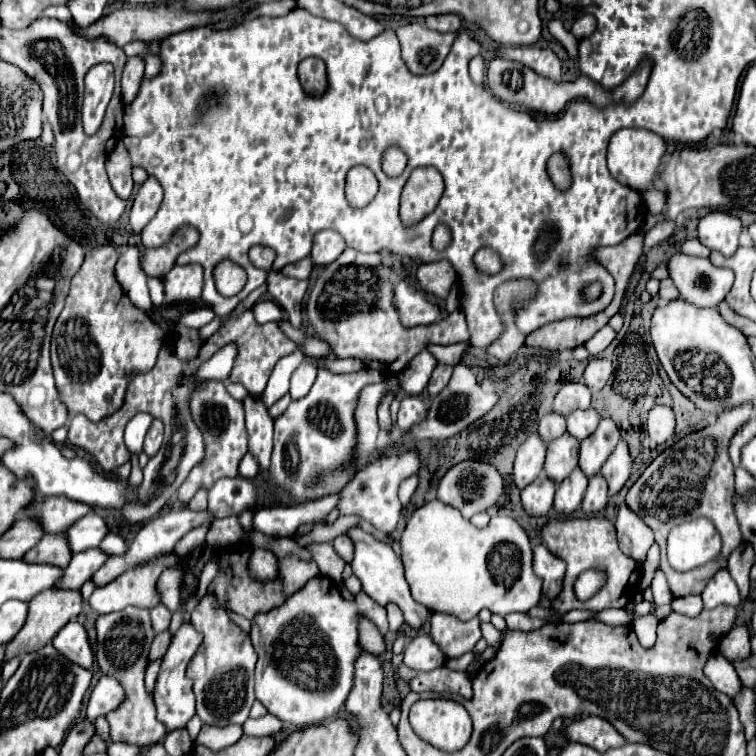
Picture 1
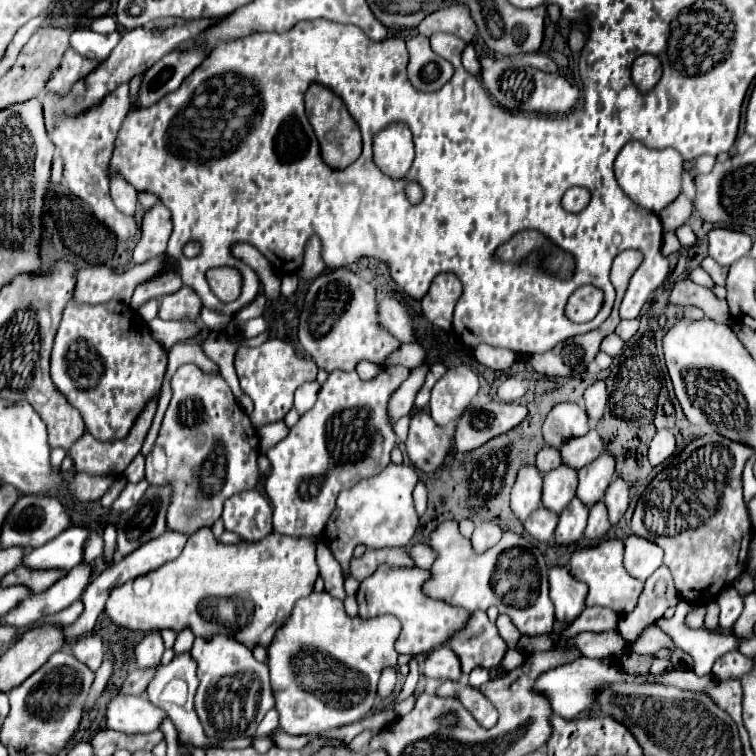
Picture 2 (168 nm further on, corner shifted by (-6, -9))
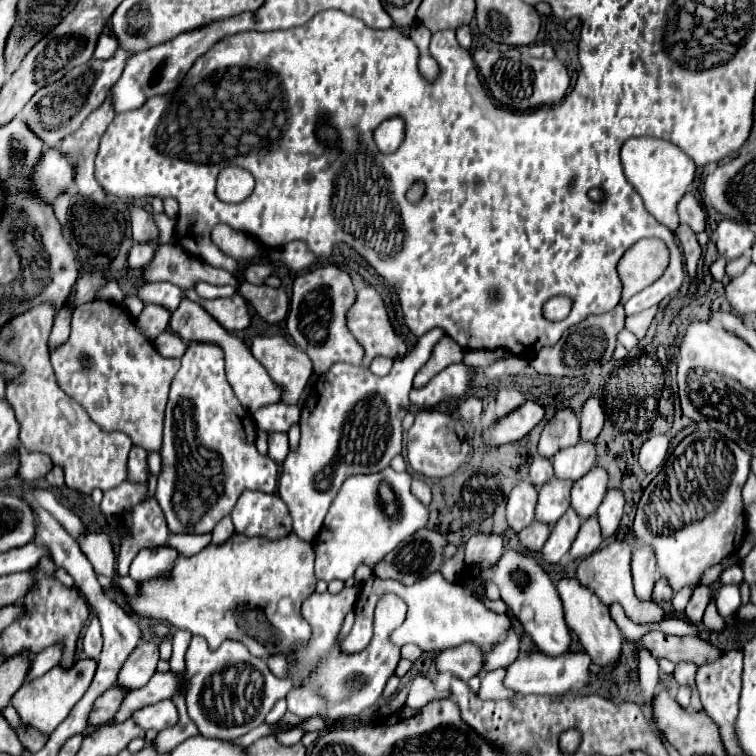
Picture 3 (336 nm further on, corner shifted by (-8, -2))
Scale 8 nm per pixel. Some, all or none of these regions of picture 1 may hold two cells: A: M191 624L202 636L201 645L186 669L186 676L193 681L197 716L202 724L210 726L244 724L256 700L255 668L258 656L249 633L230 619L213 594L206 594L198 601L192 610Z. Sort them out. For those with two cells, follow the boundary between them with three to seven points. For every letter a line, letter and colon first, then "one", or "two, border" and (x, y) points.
A: one

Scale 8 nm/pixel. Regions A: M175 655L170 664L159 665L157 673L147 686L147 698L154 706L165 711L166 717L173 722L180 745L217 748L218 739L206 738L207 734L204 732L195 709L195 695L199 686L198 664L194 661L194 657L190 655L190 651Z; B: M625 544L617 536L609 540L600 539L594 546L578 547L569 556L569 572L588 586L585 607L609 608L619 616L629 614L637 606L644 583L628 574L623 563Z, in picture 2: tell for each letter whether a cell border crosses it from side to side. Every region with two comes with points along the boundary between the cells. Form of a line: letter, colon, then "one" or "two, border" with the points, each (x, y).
A: one
B: one

